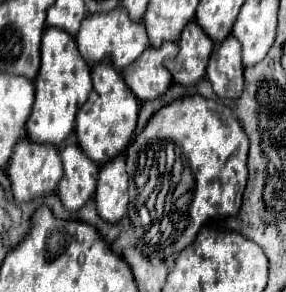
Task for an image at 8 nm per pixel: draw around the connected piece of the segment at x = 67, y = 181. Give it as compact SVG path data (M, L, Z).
M67 145L61 151L61 161L65 173L59 181L57 195L63 201L65 209L79 211L83 203L95 193L99 167L97 163L89 161L89 157L85 157L77 145Z

